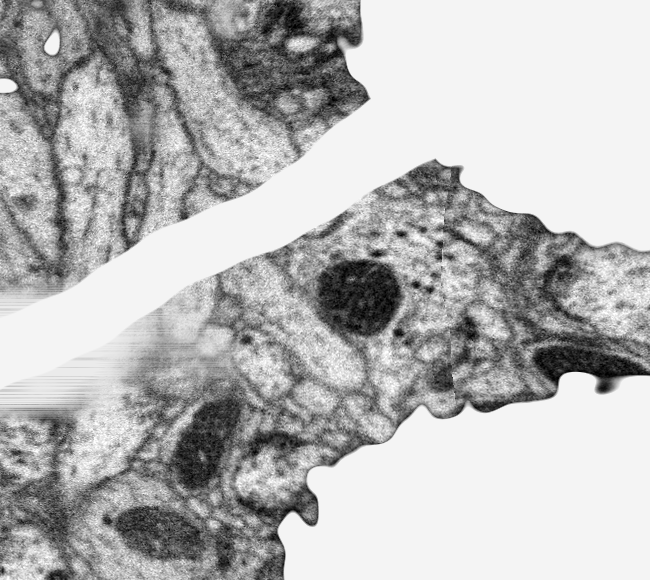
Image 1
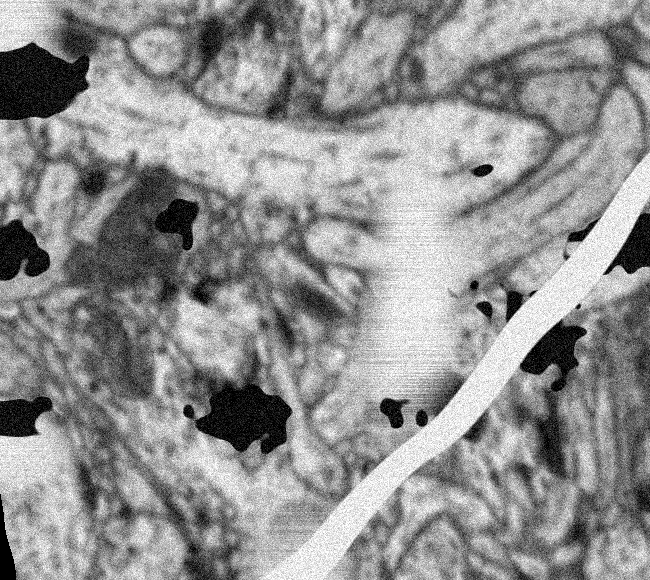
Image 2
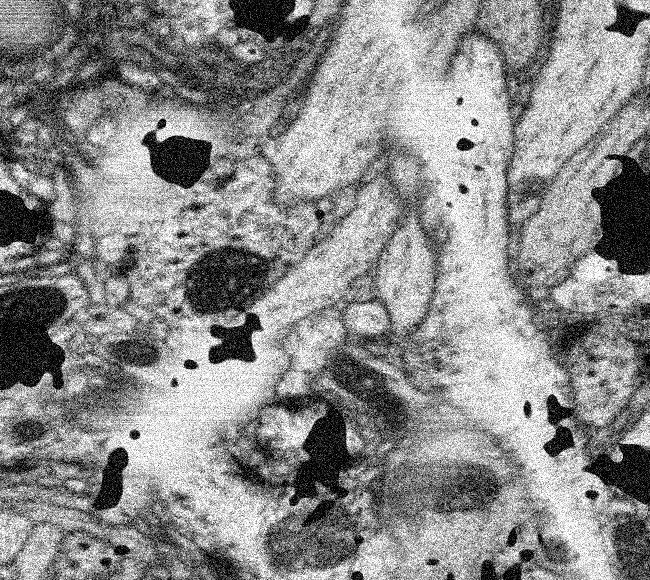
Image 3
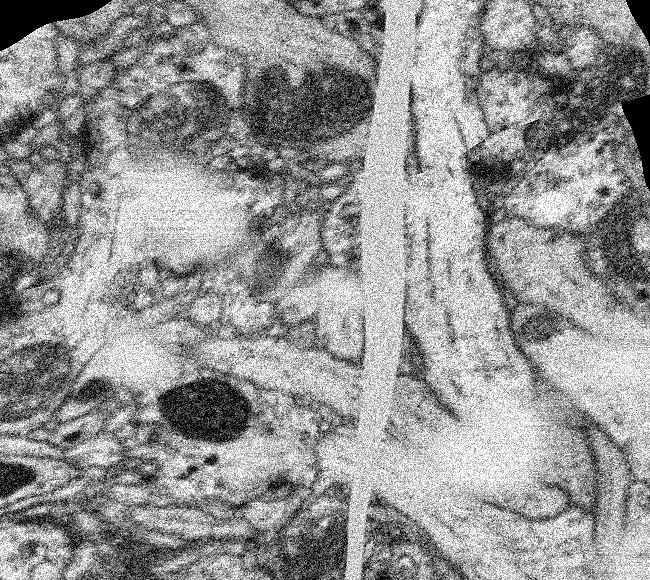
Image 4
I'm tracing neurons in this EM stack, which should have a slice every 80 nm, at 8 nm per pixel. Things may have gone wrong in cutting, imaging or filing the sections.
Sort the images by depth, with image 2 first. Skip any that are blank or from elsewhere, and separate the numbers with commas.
2, 4, 3, 1

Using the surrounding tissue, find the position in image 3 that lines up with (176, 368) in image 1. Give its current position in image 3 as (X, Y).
(415, 331)

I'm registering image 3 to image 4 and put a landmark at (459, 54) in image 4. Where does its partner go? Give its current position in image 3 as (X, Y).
(576, 472)

